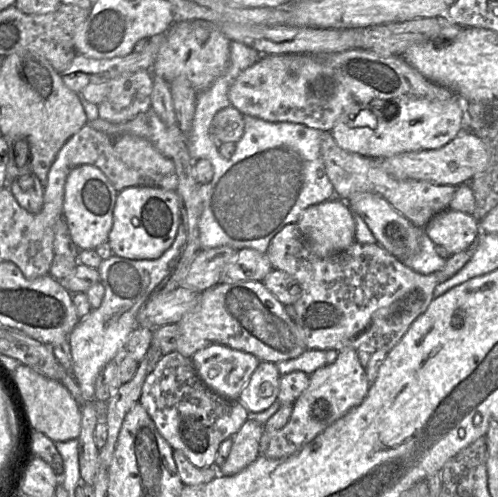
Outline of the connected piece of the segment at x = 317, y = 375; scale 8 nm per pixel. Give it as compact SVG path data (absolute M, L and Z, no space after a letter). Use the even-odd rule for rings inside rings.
M357 350L338 351L336 360L318 368L310 375L309 385L294 402L287 424L276 431L263 430L259 455L269 459L283 459L300 451L333 422L358 406L366 397L370 382L358 358Z

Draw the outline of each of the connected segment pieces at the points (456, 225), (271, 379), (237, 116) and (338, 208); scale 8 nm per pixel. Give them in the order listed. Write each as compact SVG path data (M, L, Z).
M452 209L435 215L424 231L435 245L443 246L451 255L474 245L482 233L472 215Z
M260 362L240 393L239 400L249 413L269 408L278 398L281 375L274 363Z
M233 105L221 109L212 119L210 134L218 147L227 142L237 143L243 133L243 115Z
M337 197L308 207L296 223L307 247L320 258L331 257L355 242L354 213Z

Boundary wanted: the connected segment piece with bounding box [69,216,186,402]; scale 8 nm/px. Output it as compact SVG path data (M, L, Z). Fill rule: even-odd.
M181 216L181 223L179 225L176 237L172 243L172 245L157 259L152 260L131 260L128 258L123 258L117 255L112 255L110 258L106 260L102 260L101 264L97 268L97 271L100 275L100 281L104 286L105 294L102 300L101 305L97 309L92 309L89 314L87 314L84 318L81 318L80 321L77 323L77 325L73 328L71 333L69 334L69 345L70 345L70 351L72 356L72 375L75 378L81 393L84 397L84 400L86 402L92 402L95 395L95 381L99 374L99 372L102 370L102 368L109 363L112 360L117 360L122 354L123 354L123 348L127 342L127 339L131 332L137 327L137 321L136 316L140 309L143 307L143 305L146 303L146 301L156 292L159 290L159 288L163 285L164 280L170 275L172 272L172 269L174 268L175 262L179 258L180 254L182 253L182 250L186 243L186 234L185 234L185 227L182 225L182 216Z

